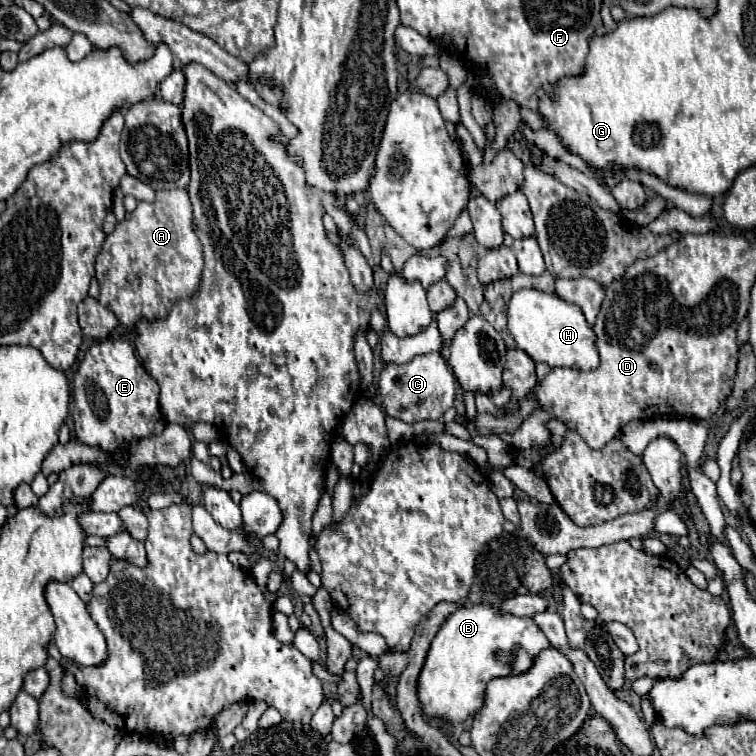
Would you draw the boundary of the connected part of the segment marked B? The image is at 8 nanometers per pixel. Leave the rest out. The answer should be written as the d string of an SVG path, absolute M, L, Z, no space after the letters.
M488 603L458 607L436 633L424 669L418 677L418 695L424 705L424 715L426 717L438 715L452 723L466 721L478 711L478 707L482 707L482 691L490 679L526 673L534 665L538 653L544 649L550 649L550 643L532 617L516 617L510 613L500 613L496 607Z

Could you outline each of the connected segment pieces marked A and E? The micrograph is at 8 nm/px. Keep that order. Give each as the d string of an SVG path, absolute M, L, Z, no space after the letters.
M186 189L174 191L158 191L158 201L144 203L140 201L138 207L132 211L132 217L124 219L116 225L114 233L106 237L102 245L102 253L98 255L96 263L96 277L100 281L100 297L98 301L112 309L120 323L134 327L140 317L162 317L172 307L172 301L190 297L200 283L202 273L202 245L192 231L192 211Z
M102 339L96 345L92 345L82 359L76 375L74 375L74 407L72 407L72 419L74 419L74 431L78 441L86 445L98 445L108 453L114 453L118 447L124 447L128 439L148 437L158 433L166 427L166 421L162 421L162 413L158 407L158 383L146 373L142 363L136 357L136 349L124 341L124 339Z

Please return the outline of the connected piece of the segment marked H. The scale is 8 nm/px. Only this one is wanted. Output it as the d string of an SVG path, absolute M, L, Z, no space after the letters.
M522 289L512 295L508 305L508 329L516 345L526 351L536 363L546 363L550 367L572 367L572 369L596 369L600 365L600 355L596 349L596 333L592 325L582 315L576 303L568 303L558 295Z

